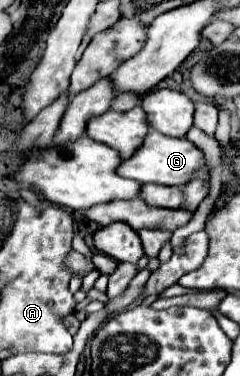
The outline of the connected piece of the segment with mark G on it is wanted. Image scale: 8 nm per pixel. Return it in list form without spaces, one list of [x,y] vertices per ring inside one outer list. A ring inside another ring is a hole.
[[[150,130],[140,150],[122,162],[118,168],[118,174],[124,178],[138,180],[140,184],[164,184],[164,186],[186,186],[192,178],[196,178],[196,172],[204,166],[204,154],[194,146],[188,138],[170,138],[164,134],[158,134],[156,130]]]

